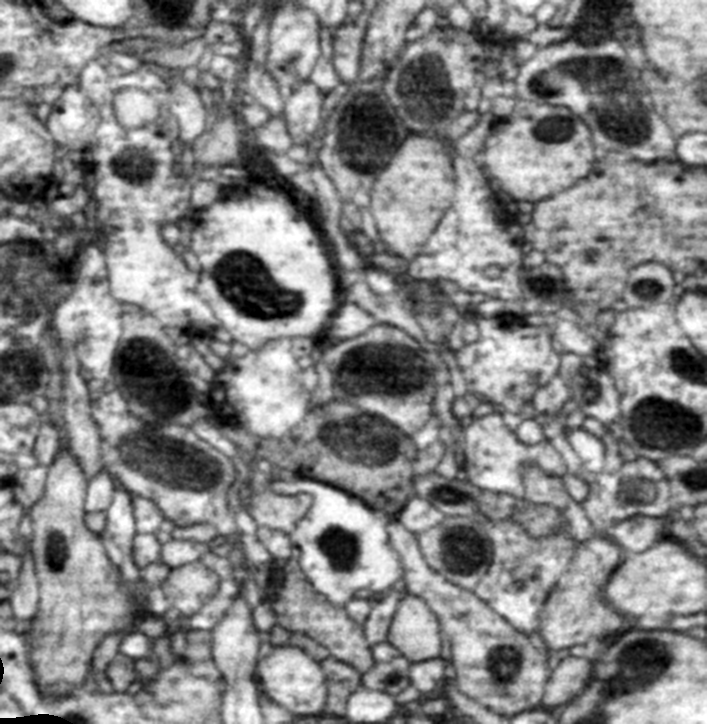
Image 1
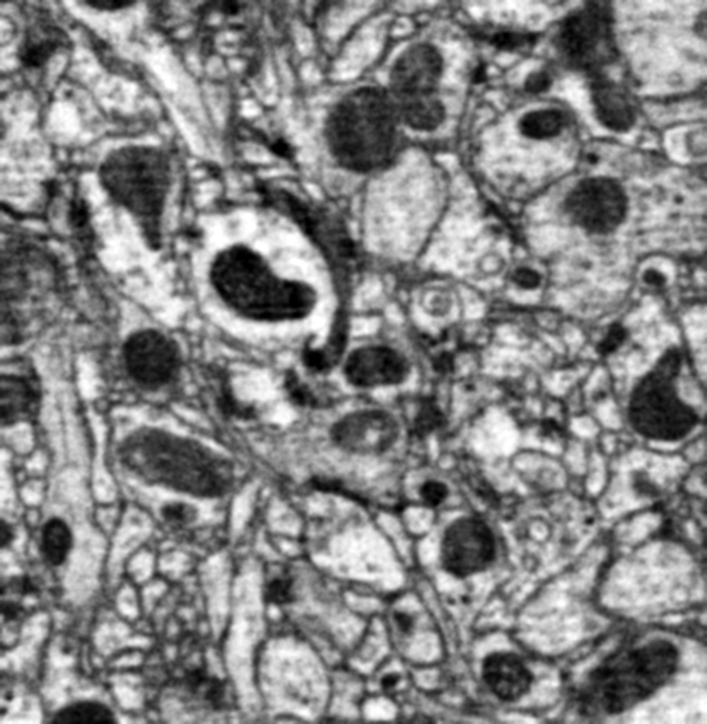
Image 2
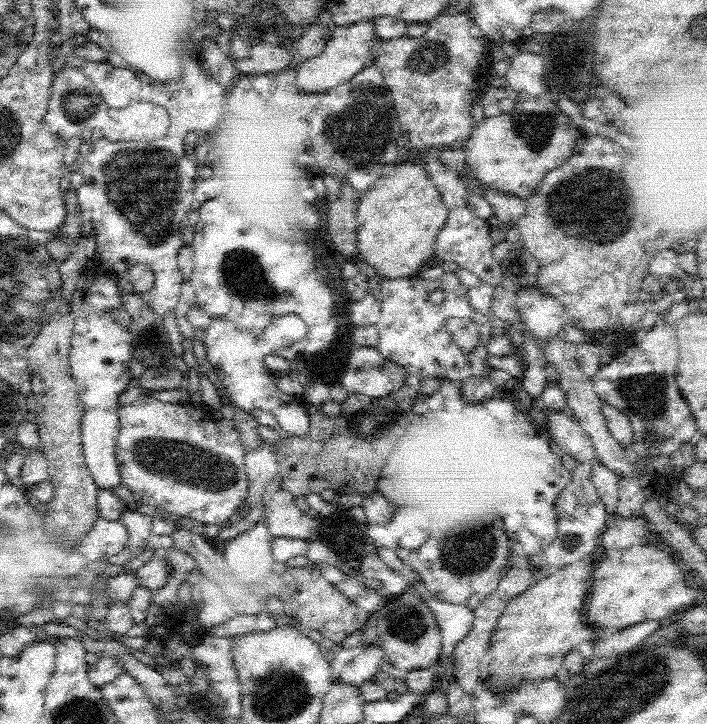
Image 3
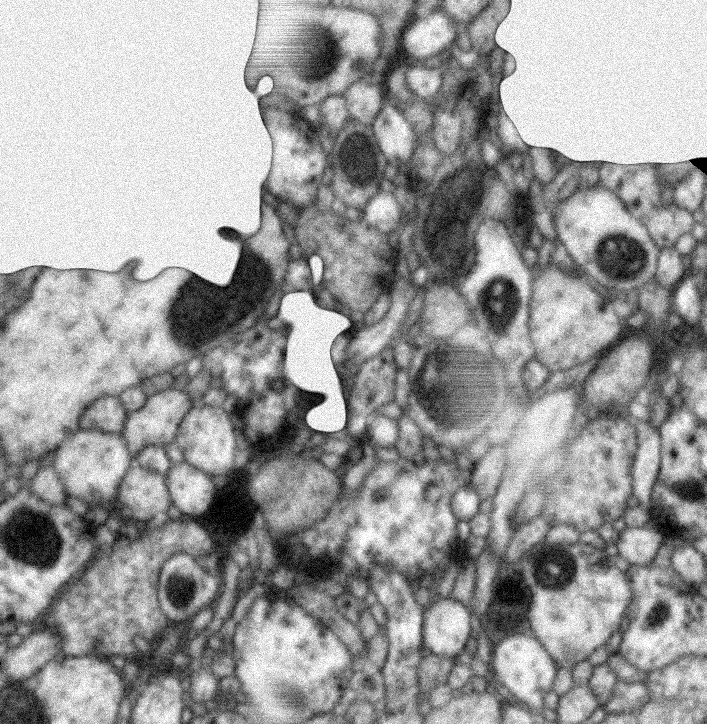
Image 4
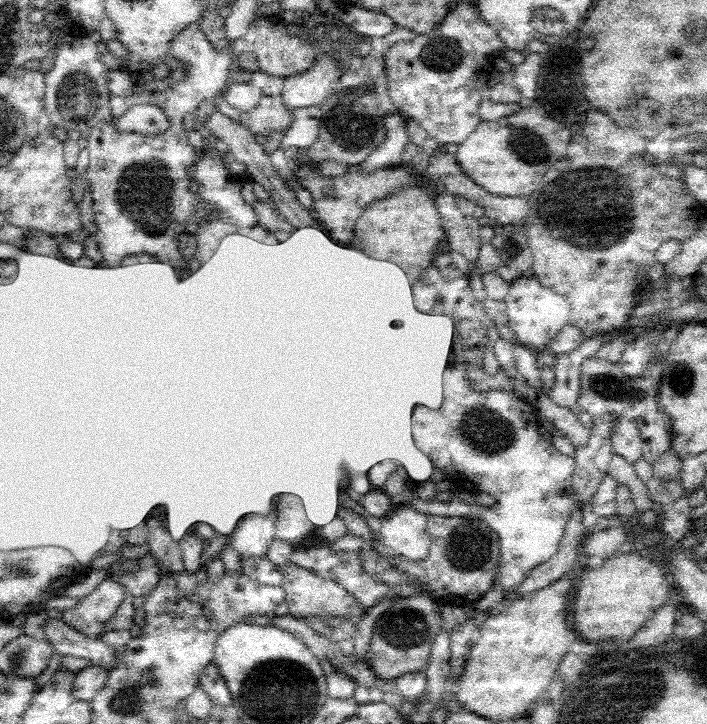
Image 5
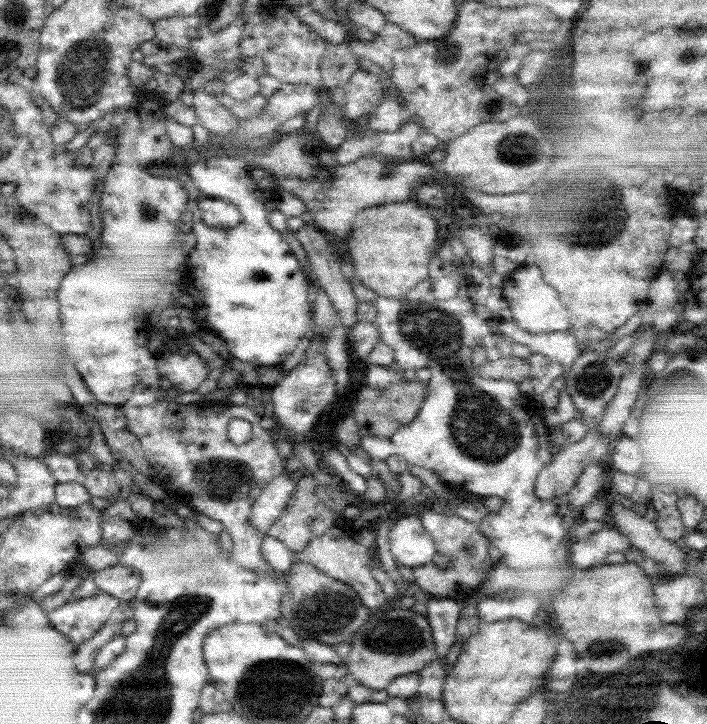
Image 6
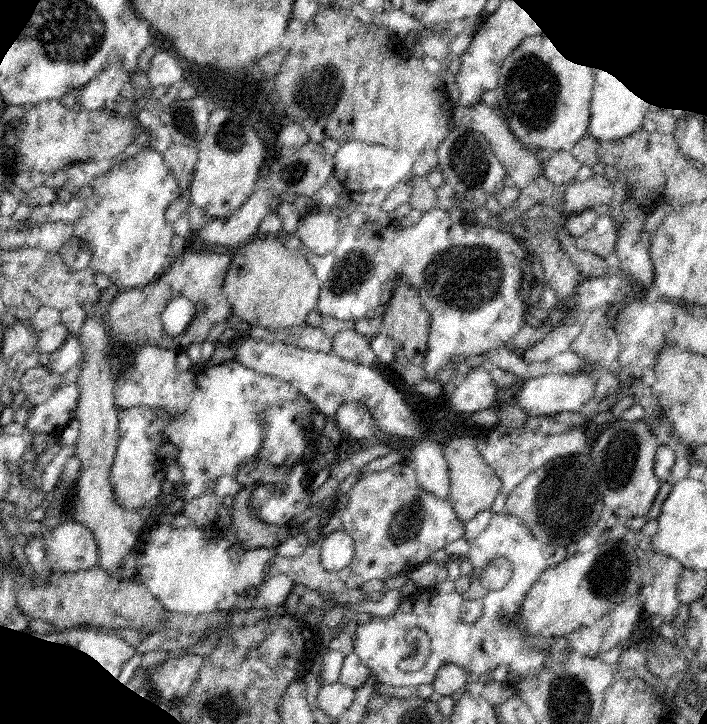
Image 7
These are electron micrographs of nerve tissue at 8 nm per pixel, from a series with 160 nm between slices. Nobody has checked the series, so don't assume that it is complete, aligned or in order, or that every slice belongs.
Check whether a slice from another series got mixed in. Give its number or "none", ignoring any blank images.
4

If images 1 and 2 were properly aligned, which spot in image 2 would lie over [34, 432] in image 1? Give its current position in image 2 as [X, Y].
[36, 440]

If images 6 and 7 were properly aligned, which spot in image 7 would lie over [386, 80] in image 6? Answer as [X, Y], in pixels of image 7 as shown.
[114, 210]

